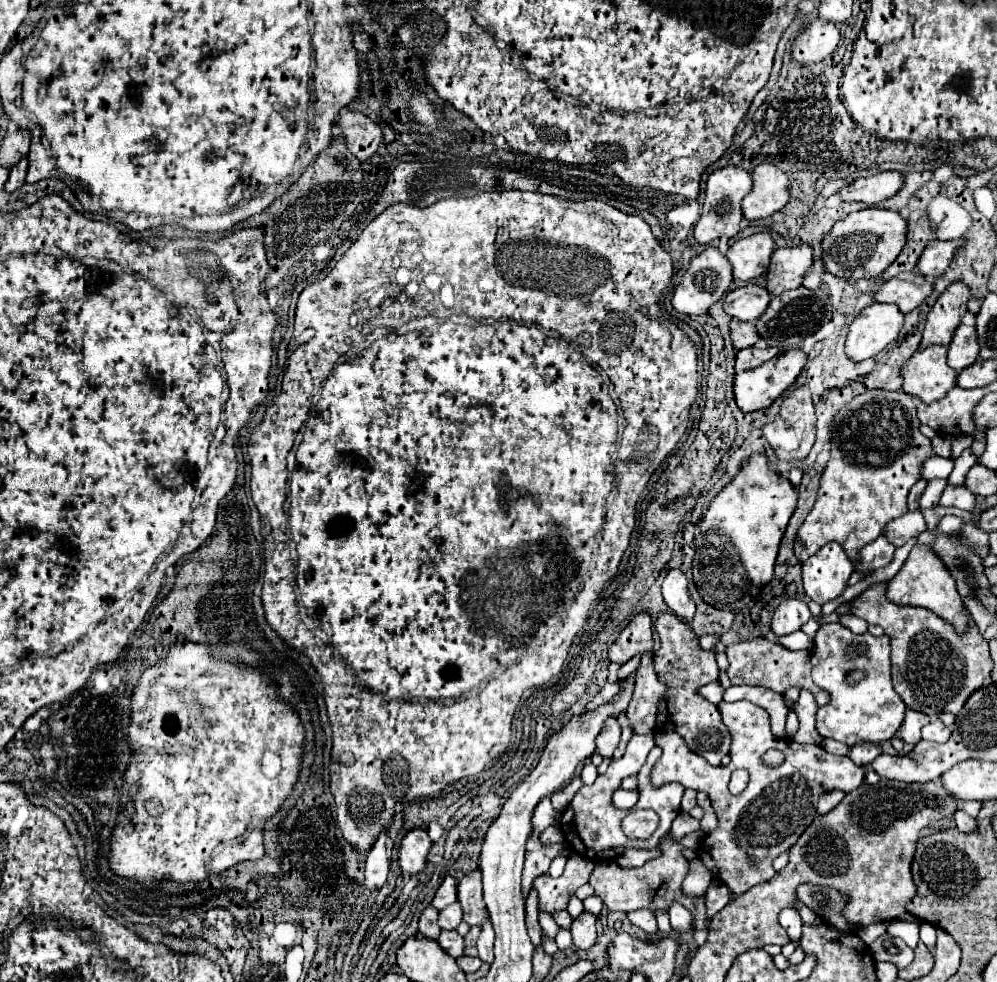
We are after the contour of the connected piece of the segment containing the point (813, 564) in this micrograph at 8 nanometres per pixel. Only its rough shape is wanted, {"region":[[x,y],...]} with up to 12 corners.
{"region":[[838,544],[802,566],[804,592],[824,606],[842,596],[854,566]]}

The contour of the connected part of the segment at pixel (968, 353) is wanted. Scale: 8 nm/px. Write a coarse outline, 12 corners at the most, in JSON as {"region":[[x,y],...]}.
{"region":[[958,326],[948,366],[962,370],[978,360],[974,326]]}

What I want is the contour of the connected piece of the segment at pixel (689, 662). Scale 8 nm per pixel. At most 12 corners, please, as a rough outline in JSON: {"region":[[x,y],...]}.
{"region":[[656,620],[660,682],[656,732],[676,730],[718,766],[732,736],[718,708],[696,694],[714,652],[700,652],[686,622]]}

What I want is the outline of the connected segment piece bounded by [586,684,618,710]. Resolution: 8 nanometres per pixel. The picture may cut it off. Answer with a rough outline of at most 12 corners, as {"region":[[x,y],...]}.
{"region":[[606,684],[586,710],[606,704],[618,692],[618,684]]}

